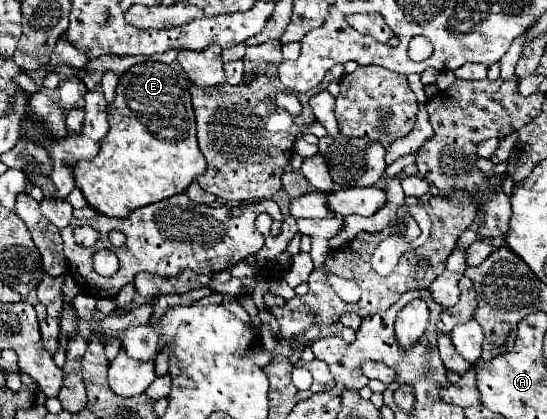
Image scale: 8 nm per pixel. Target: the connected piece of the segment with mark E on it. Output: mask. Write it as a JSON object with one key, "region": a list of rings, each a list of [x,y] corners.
{"region":[[[146,62],[136,64],[124,72],[116,88],[116,98],[108,108],[108,120],[110,132],[100,142],[100,152],[90,162],[78,162],[74,172],[76,184],[82,188],[84,198],[98,212],[106,216],[130,214],[130,210],[184,192],[196,176],[206,172],[206,158],[200,152],[196,140],[196,120],[188,92],[188,80],[176,66]]]}

